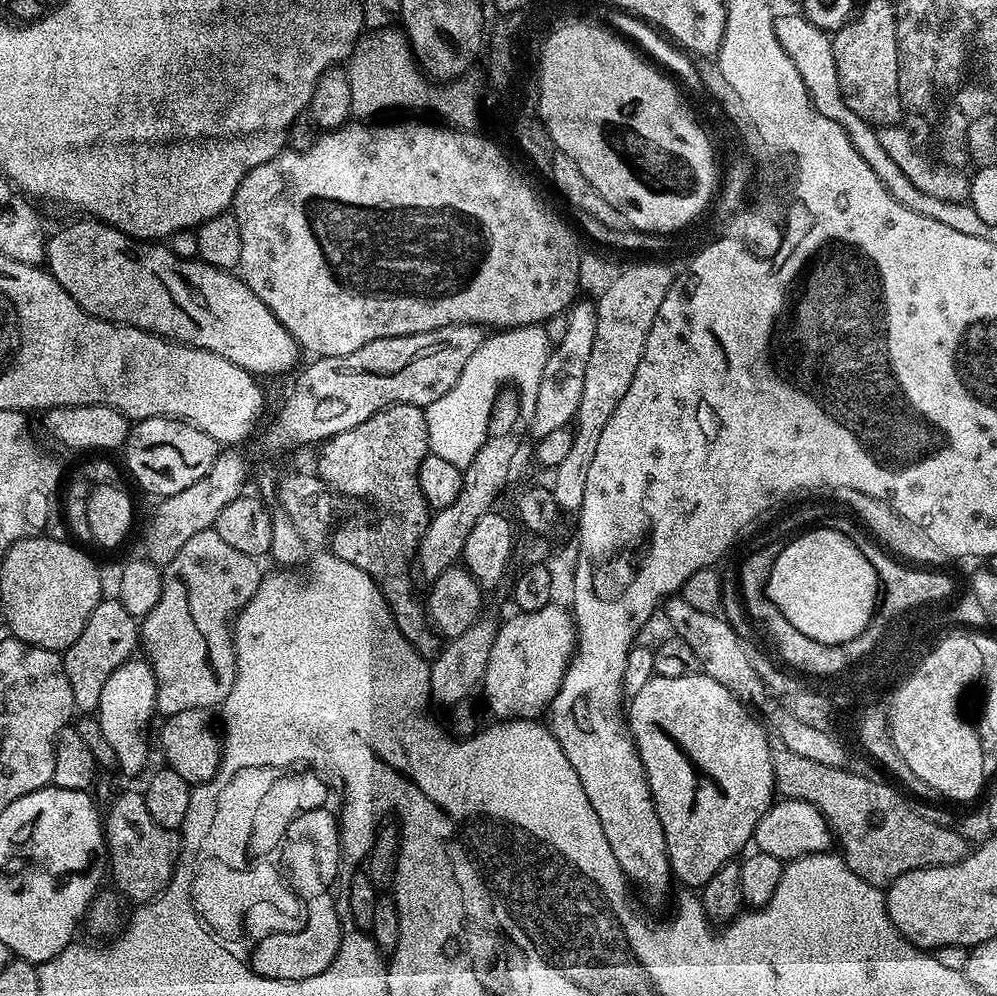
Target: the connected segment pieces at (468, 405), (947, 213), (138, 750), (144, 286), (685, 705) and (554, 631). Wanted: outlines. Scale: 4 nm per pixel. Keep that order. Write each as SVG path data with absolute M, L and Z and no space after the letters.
M526 324L522 328L505 328L485 335L482 346L478 346L478 350L474 350L470 362L466 362L466 366L462 366L462 374L458 378L458 382L454 382L452 389L446 394L442 394L442 398L429 404L424 413L431 455L446 458L446 462L454 462L454 466L464 469L472 461L474 454L478 454L478 450L490 435L492 407L495 406L496 398L505 386L524 383L524 393L521 391L518 396L520 414L524 418L531 417L534 410L534 398L538 394L538 382L542 378L542 370L546 366L546 358L550 351L550 339L548 340L544 330L541 325Z
M802 14L777 15L776 33L786 54L790 54L794 66L798 66L798 74L802 74L808 93L818 112L826 114L826 118L830 118L830 122L838 122L838 126L842 126L842 130L846 130L850 142L854 142L854 150L858 150L858 154L862 154L862 158L866 158L870 170L874 170L874 174L878 174L882 186L886 186L886 190L892 197L898 202L902 202L902 206L906 206L926 218L934 218L934 222L942 222L942 226L950 226L950 230L962 230L962 234L973 232L974 213L971 203L942 201L914 186L914 183L910 182L906 174L898 168L894 159L886 154L886 149L880 141L880 132L867 120L854 114L854 110L850 110L850 106L846 106L846 98L842 94L842 86L838 82L838 66L834 64L832 36L811 24Z
M143 658L128 660L102 686L96 717L104 738L114 750L116 766L132 776L140 773L148 760L148 744L143 735L156 709L156 679L152 667Z
M80 218L77 224L68 224L61 232L47 237L46 268L78 306L99 320L129 324L132 328L163 336L165 340L213 352L234 362L234 366L242 366L242 370L257 378L265 378L274 372L291 373L301 363L302 349L290 330L278 322L266 302L262 302L235 271L215 268L199 258L183 260L163 243L136 240L101 220Z
M654 674L627 705L628 728L662 822L672 875L688 888L699 889L722 866L733 863L736 855L753 843L758 822L774 803L776 779L768 745L770 736L765 725L759 719L751 720L747 711L722 682L714 682L714 678L703 674L686 678L662 678Z
M546 604L533 612L517 611L516 616L510 617L504 625L501 623L497 627L482 685L482 693L488 699L488 708L496 715L493 717L500 720L535 720L543 717L543 712L545 715L552 699L558 694L576 647L576 625L571 611L567 607L559 608L558 604Z

